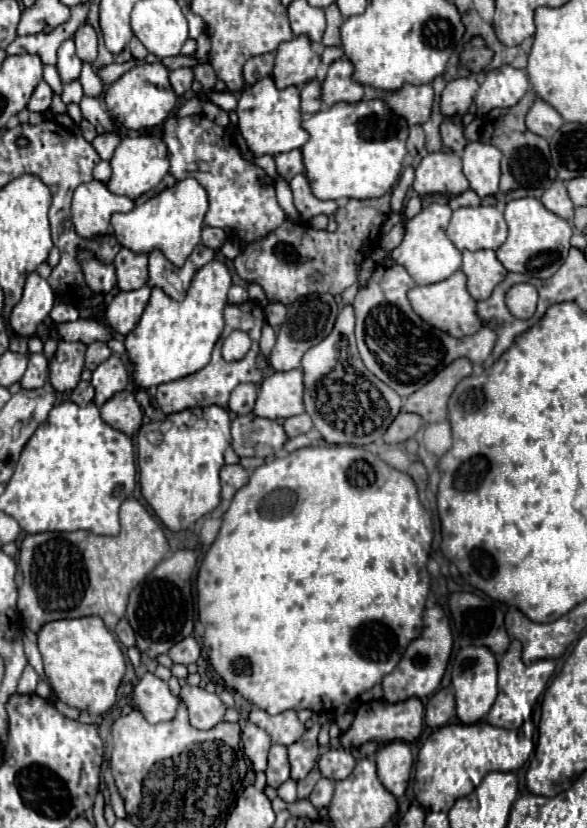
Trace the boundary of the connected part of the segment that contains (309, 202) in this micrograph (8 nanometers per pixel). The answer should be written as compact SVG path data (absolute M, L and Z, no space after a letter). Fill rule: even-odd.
M303 173L295 175L291 181L291 191L293 191L293 201L295 201L295 207L301 215L301 223L309 223L315 215L327 215L327 217L333 217L339 209L339 205L335 201L319 201L313 193L311 193L311 187L309 187L309 181Z

